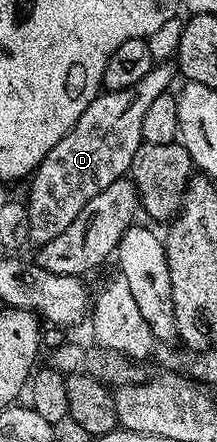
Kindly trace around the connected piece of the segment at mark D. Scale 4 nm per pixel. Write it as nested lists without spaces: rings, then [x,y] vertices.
[[[159,62],[149,70],[149,74],[145,74],[145,78],[141,78],[141,82],[137,82],[137,86],[129,86],[116,92],[104,91],[96,96],[85,114],[81,114],[73,130],[69,130],[69,134],[65,134],[65,138],[61,138],[61,142],[57,142],[57,146],[53,146],[53,150],[45,154],[45,158],[30,177],[31,189],[27,196],[25,195],[29,214],[29,241],[32,245],[40,246],[57,238],[91,198],[109,187],[114,180],[124,179],[128,175],[133,154],[137,154],[137,146],[143,143],[141,121],[145,119],[145,110],[149,110],[149,105],[156,100],[157,94],[172,87],[171,72],[173,76],[172,65],[170,68],[169,65]]]

